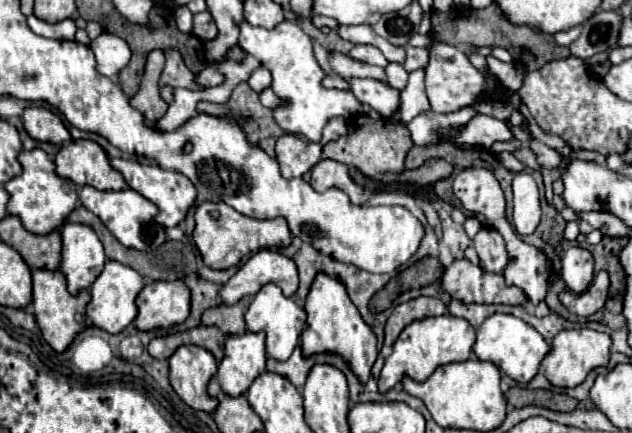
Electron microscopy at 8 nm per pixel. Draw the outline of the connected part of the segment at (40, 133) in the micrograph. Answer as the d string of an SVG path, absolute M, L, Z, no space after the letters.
M29 106L29 108L25 108L21 120L23 120L23 128L27 130L27 134L39 142L63 144L65 140L71 138L69 130L61 122L61 118L47 108Z

